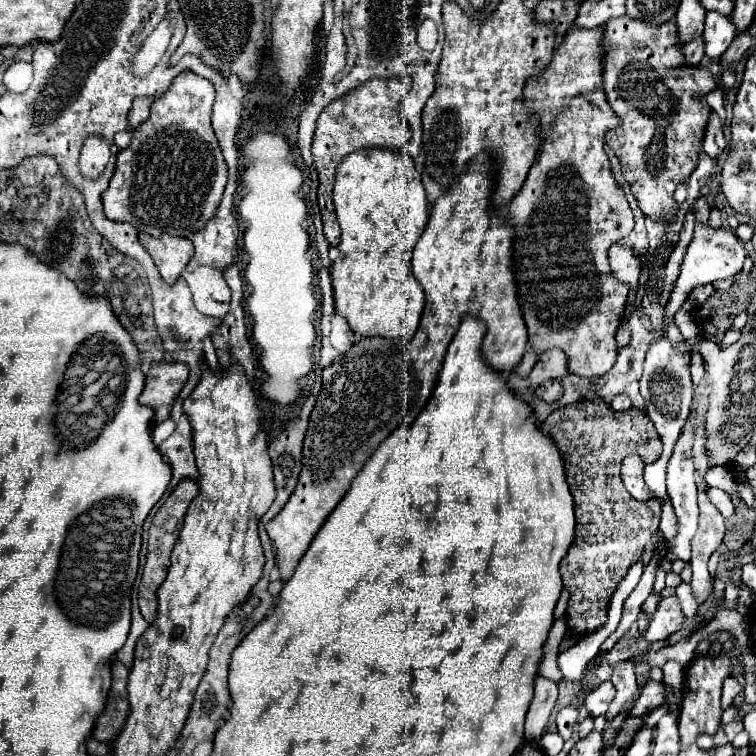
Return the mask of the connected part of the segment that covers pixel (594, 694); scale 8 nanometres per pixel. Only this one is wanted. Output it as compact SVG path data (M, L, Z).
M604 681L604 683L600 683L598 687L594 687L588 695L586 695L586 699L584 699L584 705L586 705L586 709L590 711L590 715L594 715L594 717L598 717L598 715L604 715L606 713L606 709L608 709L608 705L610 705L610 701L612 701L612 697L614 697L614 685L612 685L612 681Z

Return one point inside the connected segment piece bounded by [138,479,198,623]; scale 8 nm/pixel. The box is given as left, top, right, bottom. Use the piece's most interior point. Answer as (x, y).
(167, 522)

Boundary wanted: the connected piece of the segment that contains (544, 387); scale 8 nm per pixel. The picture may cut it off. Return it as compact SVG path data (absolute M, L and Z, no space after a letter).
M552 379L552 381L546 381L542 383L538 389L536 389L536 397L552 403L552 401L558 401L562 397L562 385L558 379Z

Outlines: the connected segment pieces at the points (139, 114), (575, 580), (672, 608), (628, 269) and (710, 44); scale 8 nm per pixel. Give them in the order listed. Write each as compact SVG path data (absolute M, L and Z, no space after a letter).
M136 97L136 101L132 101L132 109L128 111L128 125L132 129L148 119L152 101L154 101L154 97Z
M596 397L596 399L592 399L592 401L590 401L590 399L580 399L580 401L576 401L576 403L570 403L570 405L558 407L556 411L552 411L552 413L546 417L546 421L540 425L540 431L546 433L546 435L554 441L554 445L558 447L558 451L560 451L560 455L562 455L562 459L564 459L566 479L568 479L568 485L570 485L570 491L572 491L572 497L574 497L574 511L576 511L576 537L574 537L574 541L572 541L572 545L570 545L566 557L560 561L560 575L562 575L564 587L570 591L568 609L566 609L568 633L570 633L574 639L582 639L582 637L594 633L596 629L600 629L602 625L606 625L606 621L608 621L608 603L610 603L610 599L612 599L612 595L614 595L618 583L624 579L626 571L628 571L628 569L640 559L640 555L642 555L642 551L644 551L644 545L652 539L652 535L656 533L656 529L658 529L658 525L660 525L660 501L658 501L656 497L652 497L652 499L648 499L648 501L636 501L636 499L624 489L624 485L622 485L622 479L620 479L620 463L622 463L622 459L624 459L626 455L630 455L630 453L640 455L644 463L654 463L654 461L662 455L662 441L660 441L660 435L656 433L656 429L654 429L654 425L652 425L652 421L648 419L648 415L638 413L634 407L628 409L628 411L614 411L614 409L612 409L610 405L606 405L604 399L600 399L600 397Z
M674 595L672 597L664 597L658 603L658 607L656 607L644 637L650 643L666 639L666 637L670 637L672 633L676 633L682 627L682 621L684 621L684 615L682 615L678 599Z
M612 245L610 251L608 251L608 257L610 257L610 267L612 267L612 273L616 279L620 279L624 285L628 285L630 291L636 291L638 289L638 257L636 253L626 247L626 245Z
M708 11L702 37L704 37L704 55L708 59L718 59L728 49L730 41L736 37L736 29L732 27L730 17L724 17L716 11Z

